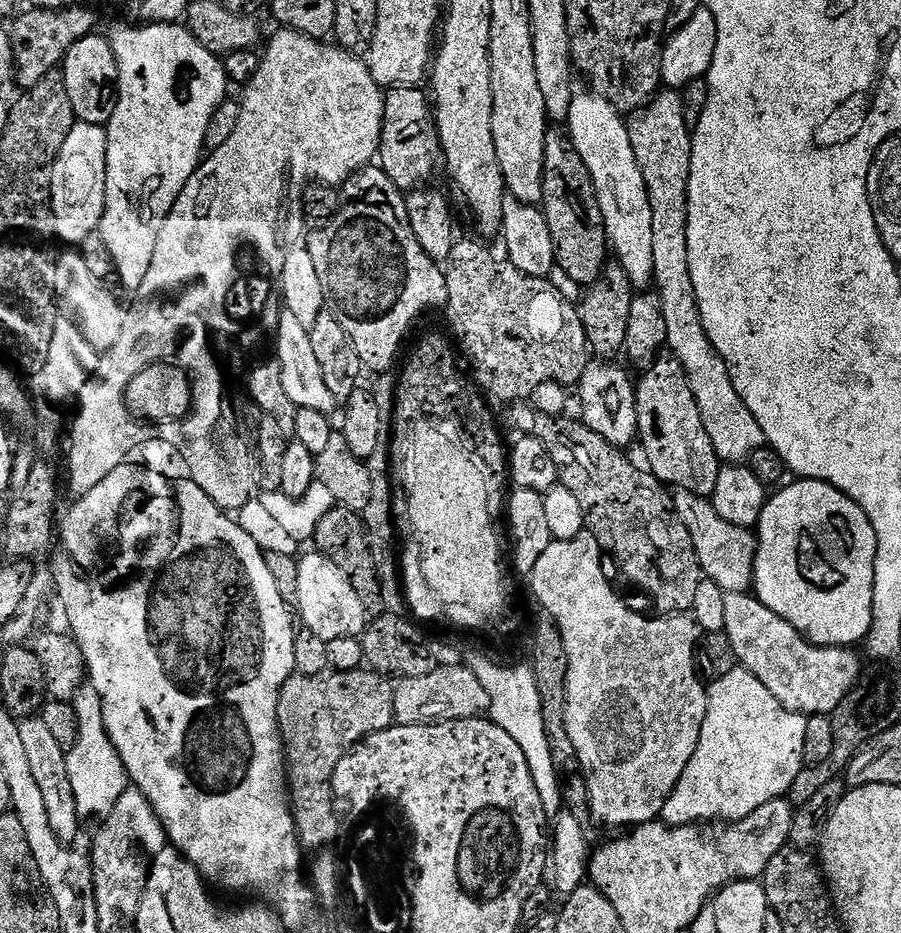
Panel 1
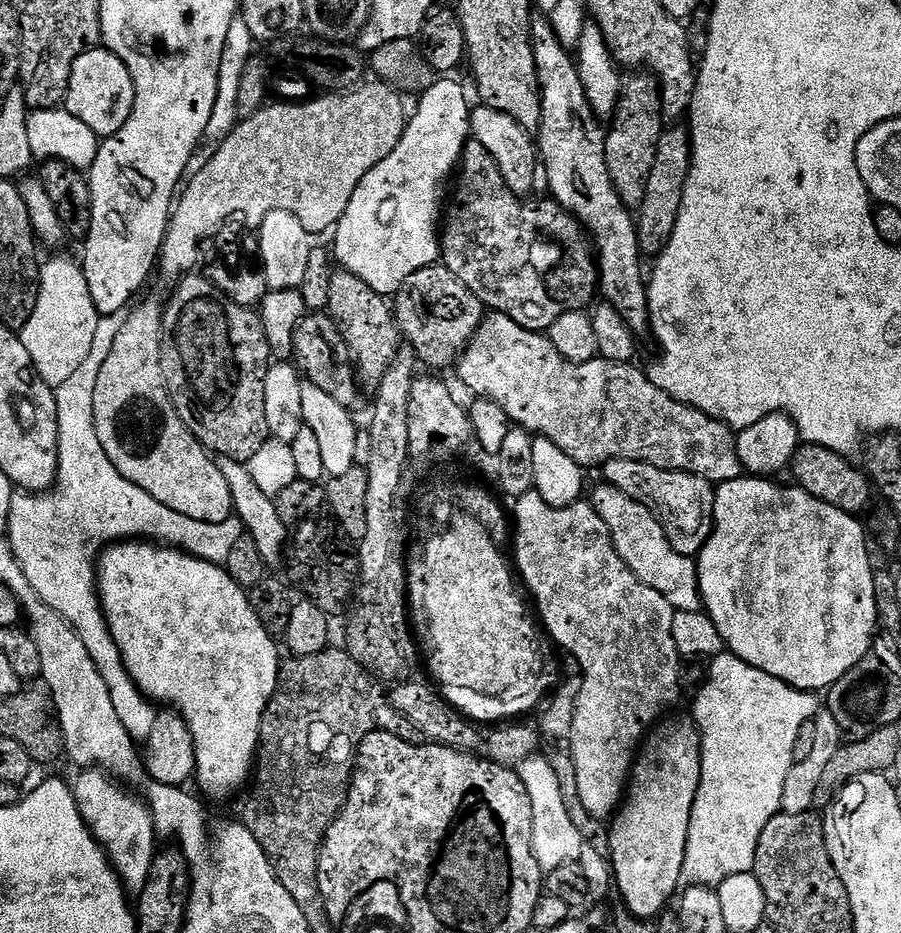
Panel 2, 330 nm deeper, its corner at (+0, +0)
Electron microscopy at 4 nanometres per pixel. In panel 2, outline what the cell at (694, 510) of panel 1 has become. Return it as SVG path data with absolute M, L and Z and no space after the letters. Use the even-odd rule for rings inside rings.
M609 460L603 465L603 479L621 488L640 504L653 506L663 532L678 554L695 557L712 536L716 514L716 488L708 480L685 472L671 472L633 460Z

